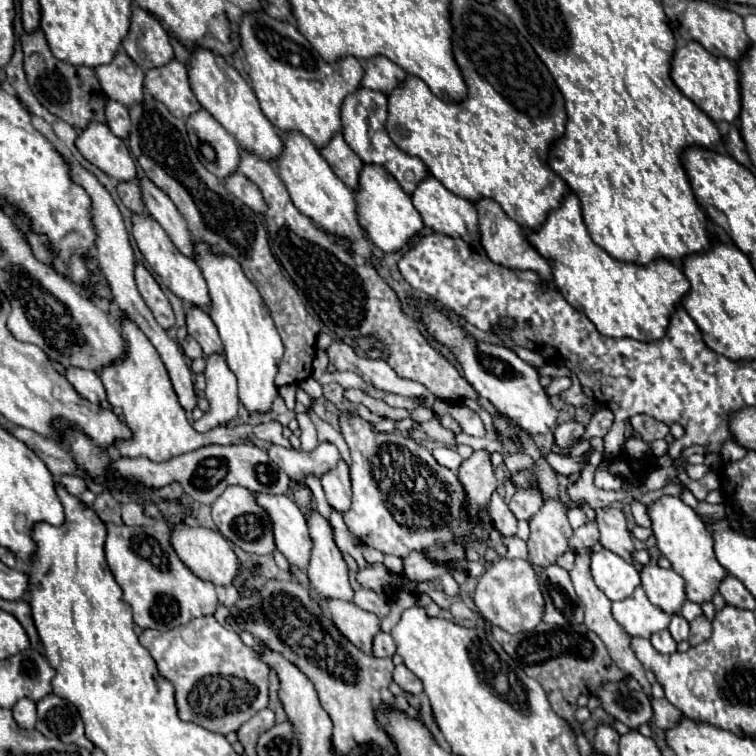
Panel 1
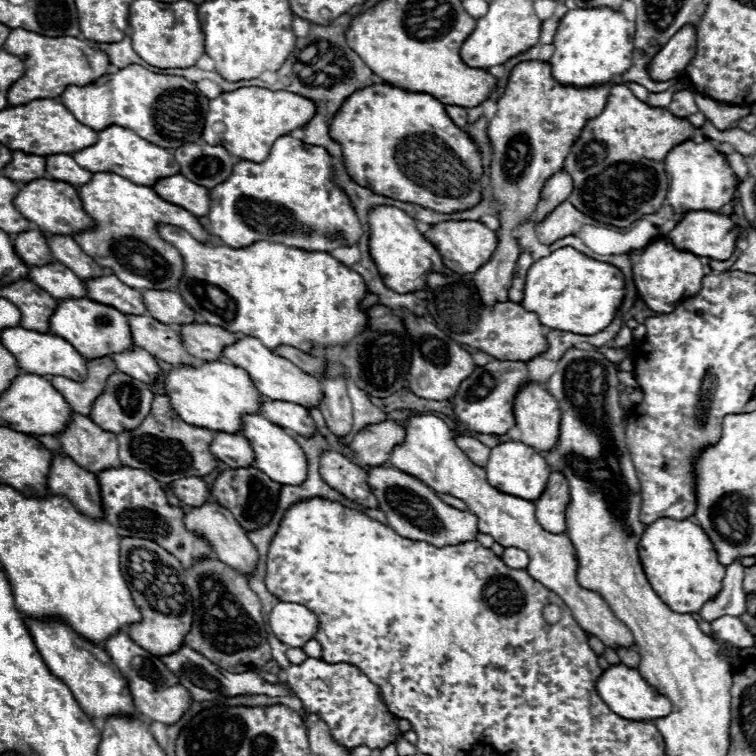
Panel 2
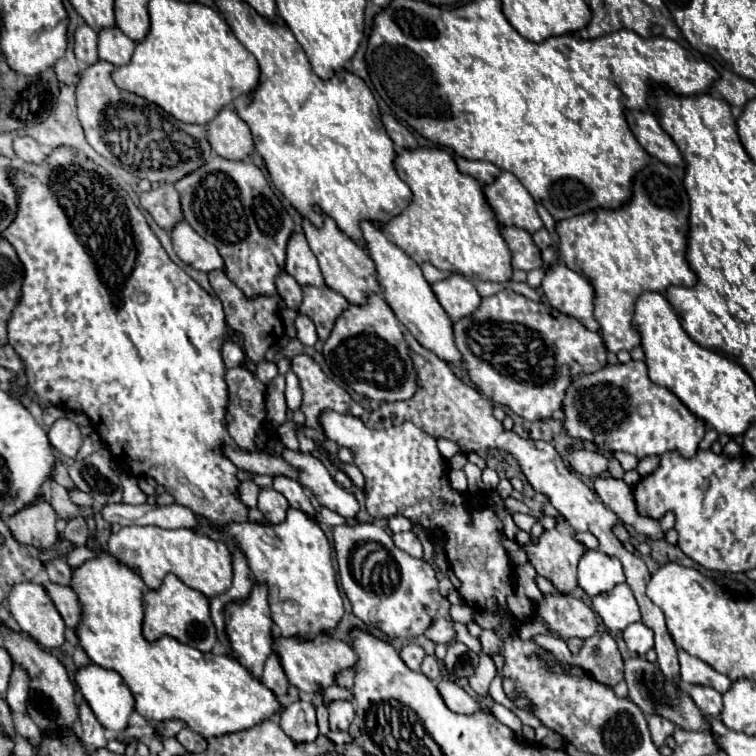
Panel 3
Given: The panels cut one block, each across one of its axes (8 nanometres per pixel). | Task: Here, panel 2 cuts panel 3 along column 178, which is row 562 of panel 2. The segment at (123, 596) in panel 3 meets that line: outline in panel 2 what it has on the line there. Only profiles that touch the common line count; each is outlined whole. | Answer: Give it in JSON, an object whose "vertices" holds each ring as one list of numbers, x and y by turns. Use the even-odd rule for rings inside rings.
{"vertices":[[656,520,644,530,638,550,648,582,674,612,696,614,722,588,726,566,718,562,718,552,708,534,692,520]]}

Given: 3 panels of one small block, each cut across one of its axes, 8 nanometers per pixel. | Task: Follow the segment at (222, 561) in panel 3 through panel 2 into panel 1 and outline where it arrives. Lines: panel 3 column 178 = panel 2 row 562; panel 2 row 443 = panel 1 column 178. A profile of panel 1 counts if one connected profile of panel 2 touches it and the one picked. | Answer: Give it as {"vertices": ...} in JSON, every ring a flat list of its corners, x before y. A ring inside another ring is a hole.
{"vertices":[[124,314,120,316,120,330,126,340,126,354,120,360,104,366,100,370,100,378,104,382,110,406,122,408,124,422,132,430,130,440,116,444,120,448,122,456,130,456,130,458,146,456,152,462,164,462,174,456,202,448,206,444,232,444,232,442,246,440,250,436,264,438,264,440,270,440,272,444,292,448,290,440,282,436,282,428,278,428,280,422,268,422,268,424,260,424,260,426,234,426,234,428,222,426,222,428,214,428,206,434,196,432,188,424,184,408,178,404,176,392,170,384,168,372,164,368,164,362,158,356,156,348,150,344,150,340,144,336,144,332,140,332,140,328,136,328,136,322]]}

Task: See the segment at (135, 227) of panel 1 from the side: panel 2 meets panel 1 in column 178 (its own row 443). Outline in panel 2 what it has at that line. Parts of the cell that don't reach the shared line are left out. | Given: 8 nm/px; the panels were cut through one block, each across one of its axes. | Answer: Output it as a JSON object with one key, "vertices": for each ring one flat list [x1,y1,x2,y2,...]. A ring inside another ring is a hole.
{"vertices":[[244,416,244,430,242,436,250,440,256,456,256,468,260,468,268,478,272,478,278,484,288,484,288,486,298,486,306,480,308,476,308,460,300,444,292,438,290,432,284,428,268,422,264,416]]}

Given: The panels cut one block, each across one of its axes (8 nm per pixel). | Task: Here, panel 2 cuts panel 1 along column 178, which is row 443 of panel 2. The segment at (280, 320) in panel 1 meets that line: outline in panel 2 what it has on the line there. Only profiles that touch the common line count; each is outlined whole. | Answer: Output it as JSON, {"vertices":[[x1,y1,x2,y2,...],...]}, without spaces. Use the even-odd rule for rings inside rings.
{"vertices":[[154,396,152,410,148,418,142,422,140,428,132,432,124,432,116,436,118,440,118,454,120,460,130,466,144,470,146,474,152,474,160,484,174,482,178,478,188,476,208,476,218,470,218,458,210,452,210,444,214,440,216,432,208,428,198,428,192,424,186,424,170,406,168,396]]}

